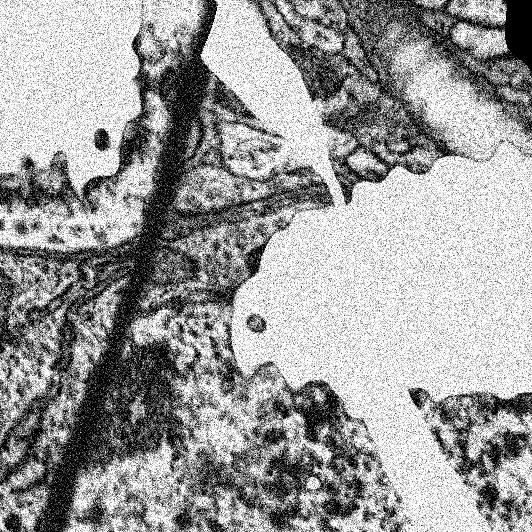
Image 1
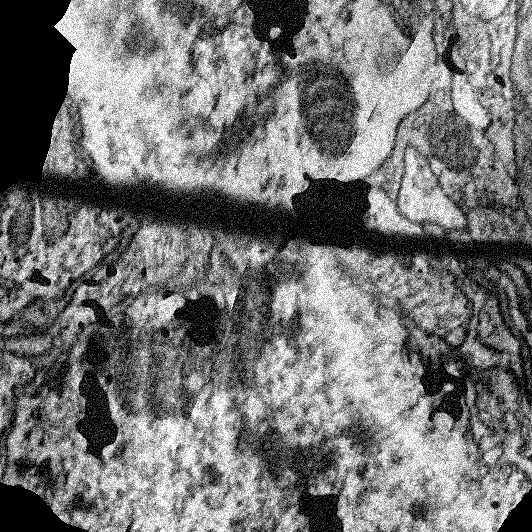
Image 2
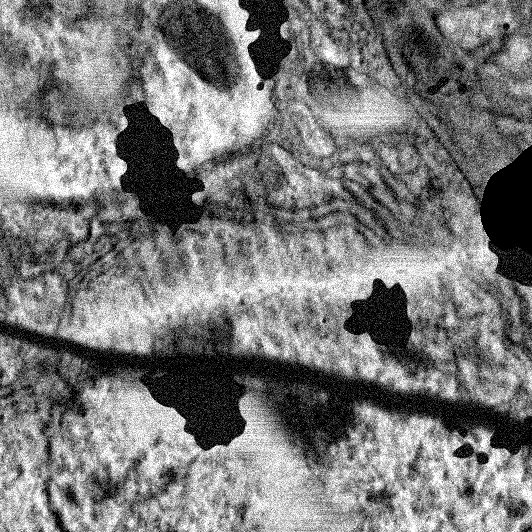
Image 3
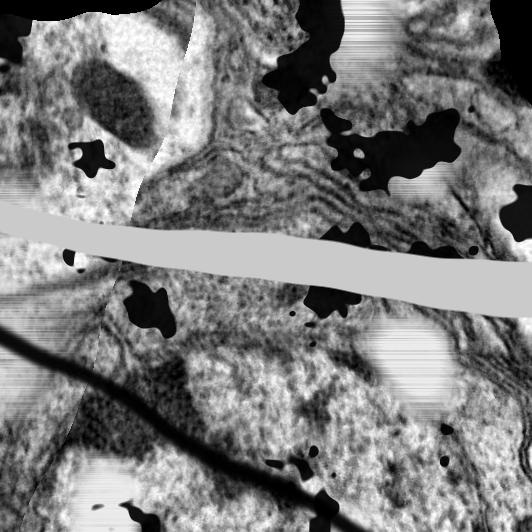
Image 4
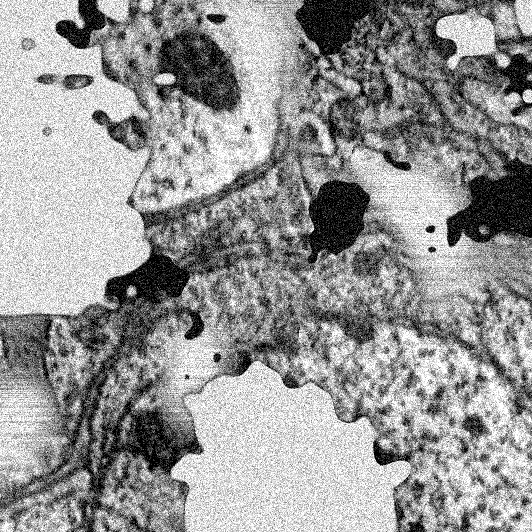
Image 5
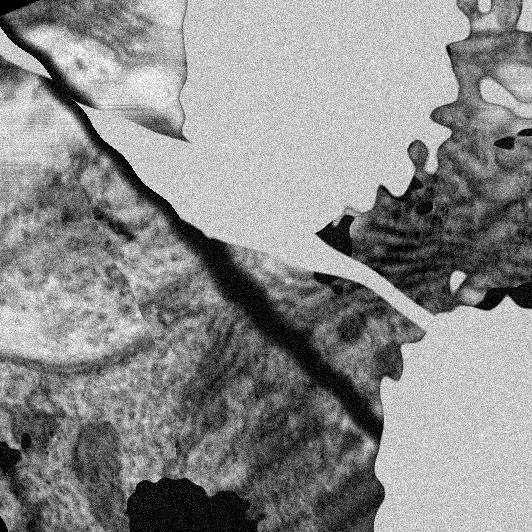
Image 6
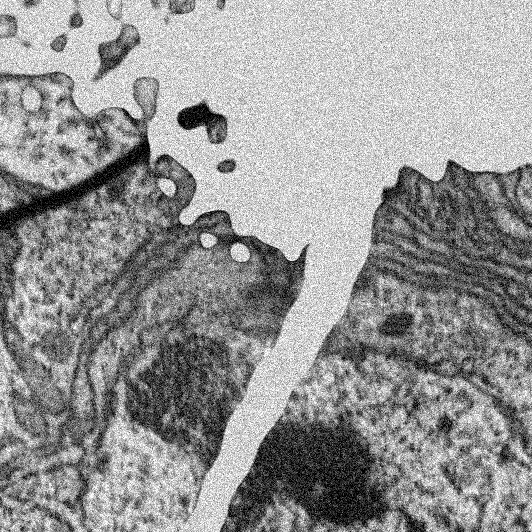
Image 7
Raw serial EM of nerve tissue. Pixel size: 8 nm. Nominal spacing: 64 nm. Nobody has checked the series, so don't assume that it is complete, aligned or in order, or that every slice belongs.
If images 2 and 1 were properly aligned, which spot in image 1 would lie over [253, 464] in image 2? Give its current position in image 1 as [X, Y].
[225, 499]

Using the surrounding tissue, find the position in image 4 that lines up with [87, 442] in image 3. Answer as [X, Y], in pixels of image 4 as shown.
[56, 522]

